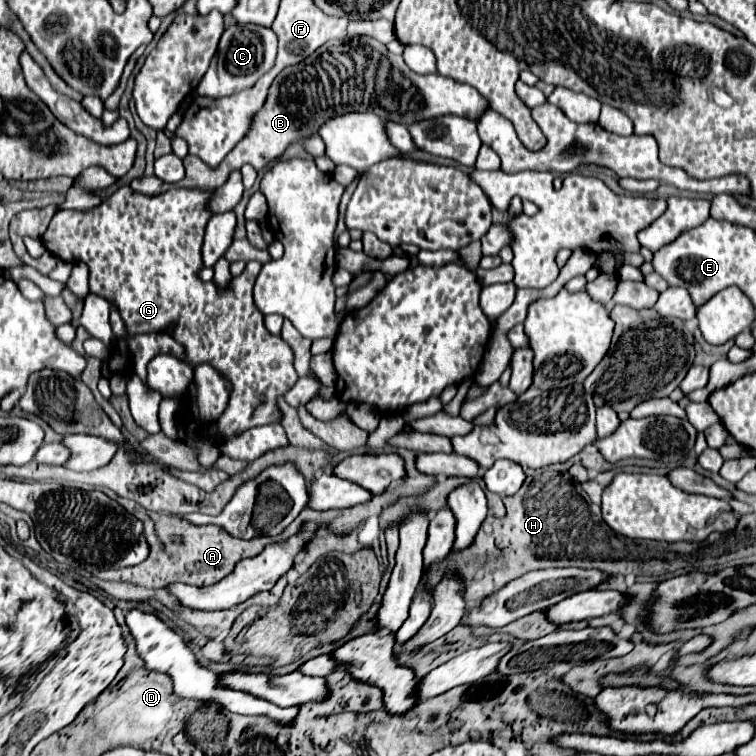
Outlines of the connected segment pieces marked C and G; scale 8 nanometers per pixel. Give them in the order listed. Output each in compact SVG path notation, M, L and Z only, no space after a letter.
M232 25L222 33L216 57L202 77L200 85L196 87L198 95L206 97L226 97L236 91L242 91L254 81L258 81L266 71L272 69L274 57L276 57L276 45L278 37L272 29L262 27L262 25Z
M120 187L94 209L58 209L46 235L56 235L58 259L88 265L90 293L116 301L128 335L172 331L172 337L184 347L184 359L170 353L150 359L148 383L152 389L182 405L194 379L194 369L202 363L212 365L232 385L226 409L200 431L200 435L212 433L212 437L222 441L250 427L278 423L282 419L278 397L292 389L298 375L292 347L282 337L266 331L264 315L258 313L252 299L252 287L262 263L246 263L244 271L230 279L224 289L214 281L204 283L198 277L198 271L204 267L204 227L210 219L206 197L210 193L194 193L180 187L152 197Z

